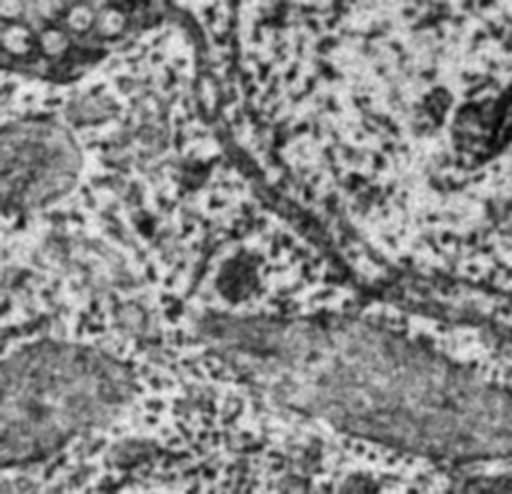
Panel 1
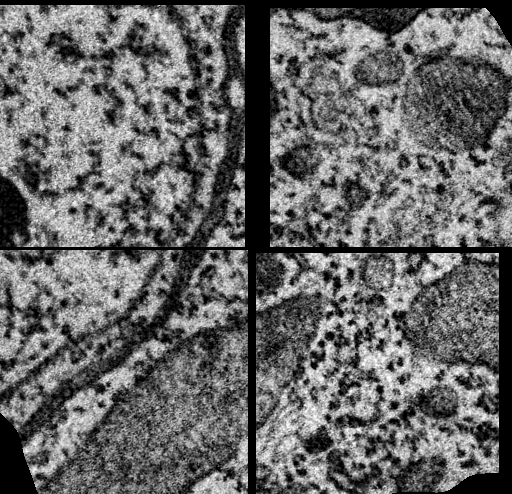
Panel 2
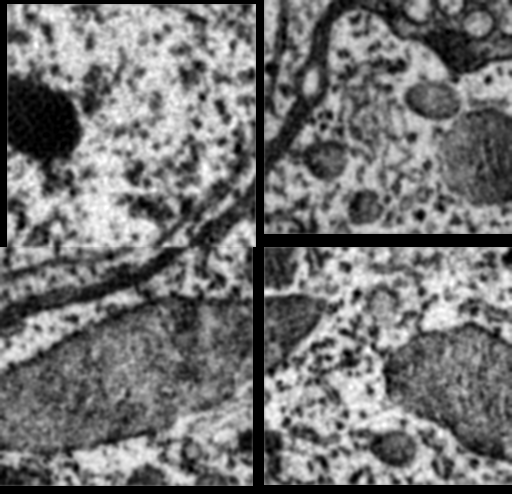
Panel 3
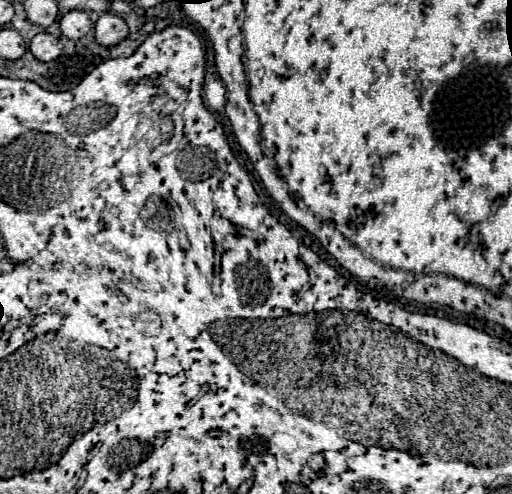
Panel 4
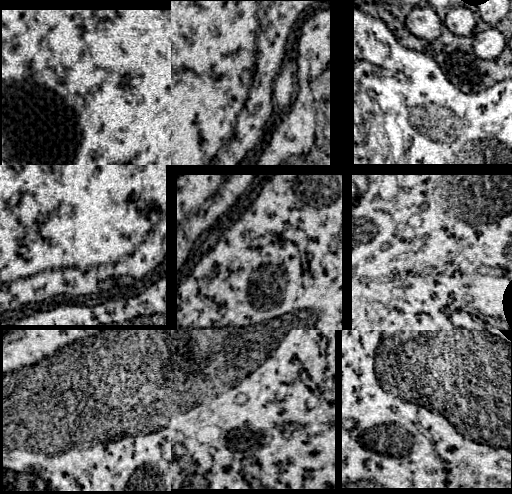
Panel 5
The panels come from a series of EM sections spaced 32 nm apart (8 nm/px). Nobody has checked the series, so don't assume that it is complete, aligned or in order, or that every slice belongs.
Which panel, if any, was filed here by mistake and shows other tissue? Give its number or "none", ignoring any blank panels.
none

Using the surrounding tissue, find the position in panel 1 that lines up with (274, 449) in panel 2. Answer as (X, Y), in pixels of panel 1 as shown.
(293, 437)

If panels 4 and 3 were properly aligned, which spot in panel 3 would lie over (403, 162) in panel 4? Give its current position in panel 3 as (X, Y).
(109, 163)

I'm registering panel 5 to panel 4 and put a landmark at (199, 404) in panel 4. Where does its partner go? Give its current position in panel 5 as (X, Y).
(308, 393)

